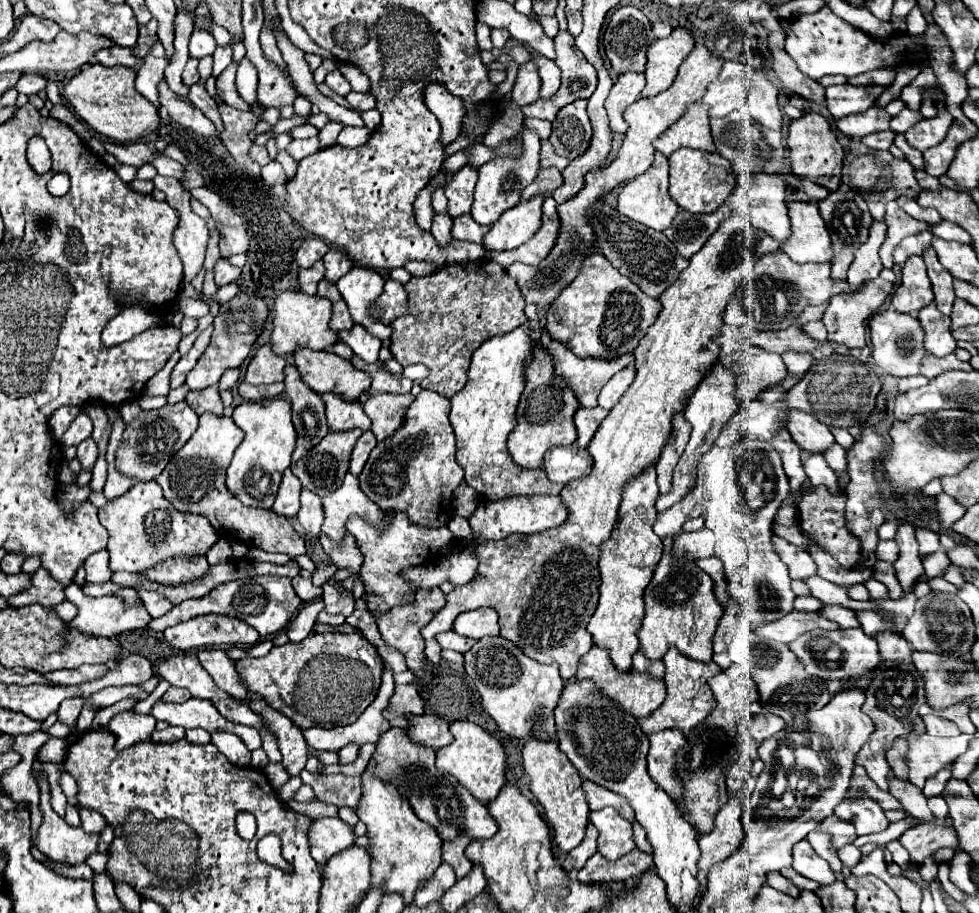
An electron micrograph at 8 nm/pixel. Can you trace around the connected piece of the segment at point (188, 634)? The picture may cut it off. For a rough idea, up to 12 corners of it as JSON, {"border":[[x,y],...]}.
{"border":[[225,615],[193,617],[163,635],[179,651],[249,647],[253,627]]}

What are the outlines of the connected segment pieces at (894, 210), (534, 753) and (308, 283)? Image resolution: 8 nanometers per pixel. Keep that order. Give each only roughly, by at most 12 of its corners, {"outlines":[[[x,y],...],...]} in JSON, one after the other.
{"outlines":[[[887,203],[887,237],[879,249],[883,267],[893,267],[891,253],[899,241],[925,231],[925,221]],[[527,741],[523,769],[563,853],[581,843],[589,807],[557,741]],[[323,261],[311,269],[299,269],[299,285],[315,295],[317,283],[325,277]]]}

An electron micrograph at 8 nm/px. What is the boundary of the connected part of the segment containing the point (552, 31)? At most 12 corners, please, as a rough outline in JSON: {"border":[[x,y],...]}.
{"border":[[535,15],[545,35],[557,35],[557,19]]}

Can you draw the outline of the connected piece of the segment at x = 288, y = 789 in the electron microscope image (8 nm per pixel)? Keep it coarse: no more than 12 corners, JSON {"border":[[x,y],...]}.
{"border":[[301,777],[291,779],[277,791],[283,803],[293,801],[303,783]]}

